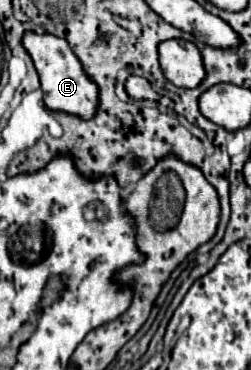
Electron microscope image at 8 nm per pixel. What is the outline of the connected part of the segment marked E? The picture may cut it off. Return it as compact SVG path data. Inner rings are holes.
M26 32L22 36L22 44L26 52L30 54L36 66L36 72L40 76L40 84L44 90L44 104L50 110L64 110L80 118L92 118L98 106L98 88L84 74L82 64L76 58L76 54L72 52L70 44L64 38L58 38L52 34L36 34L36 32Z

